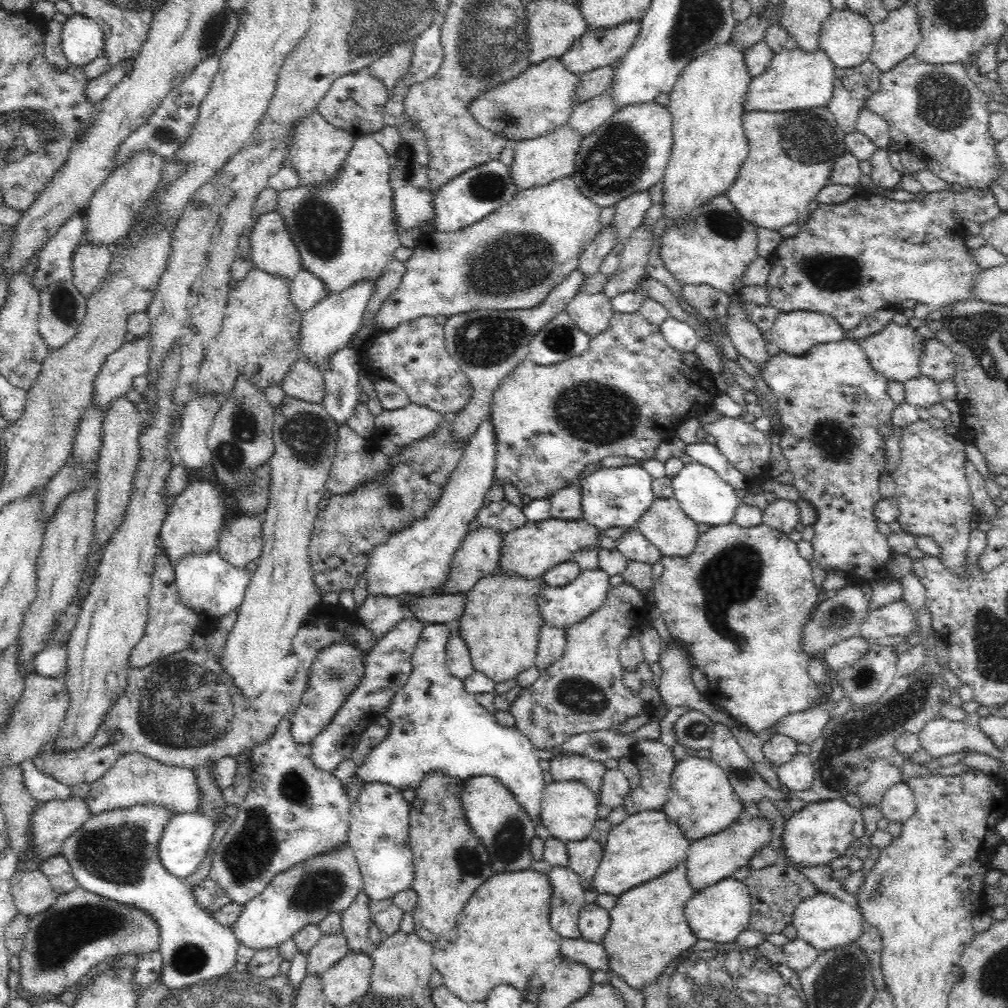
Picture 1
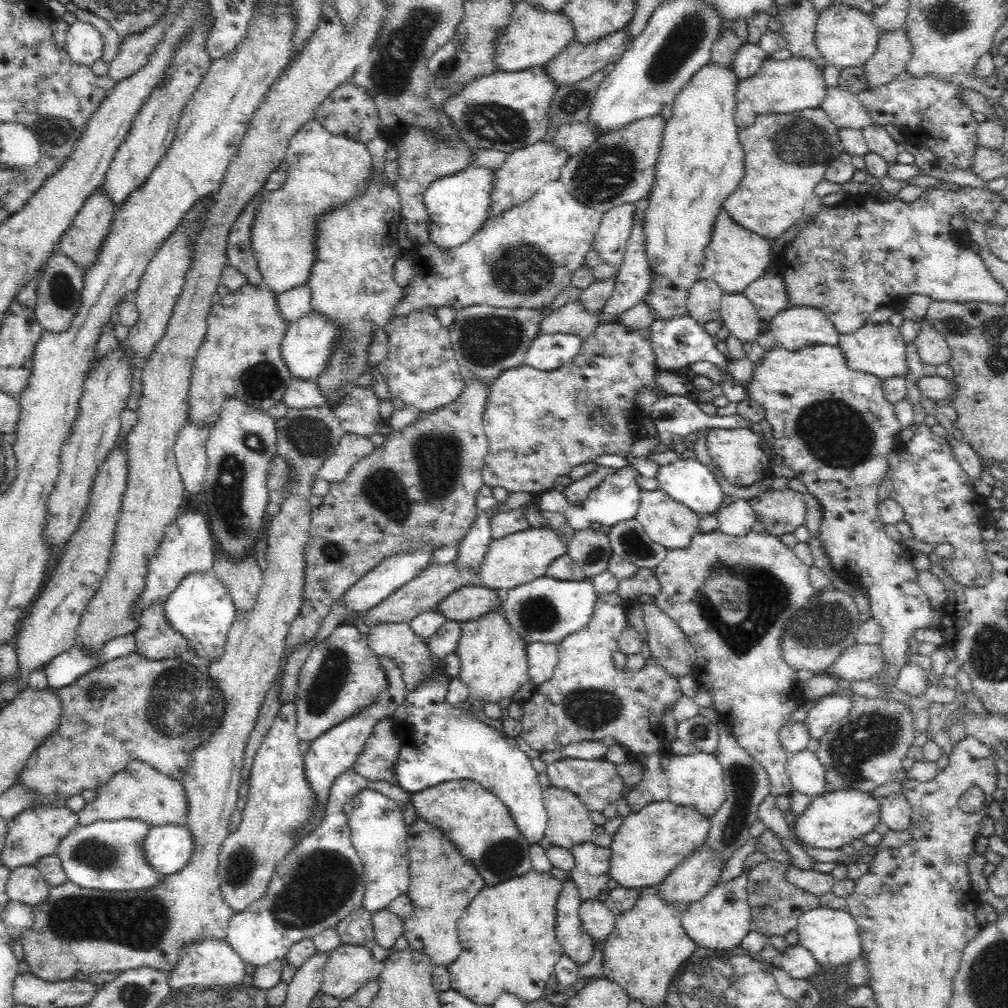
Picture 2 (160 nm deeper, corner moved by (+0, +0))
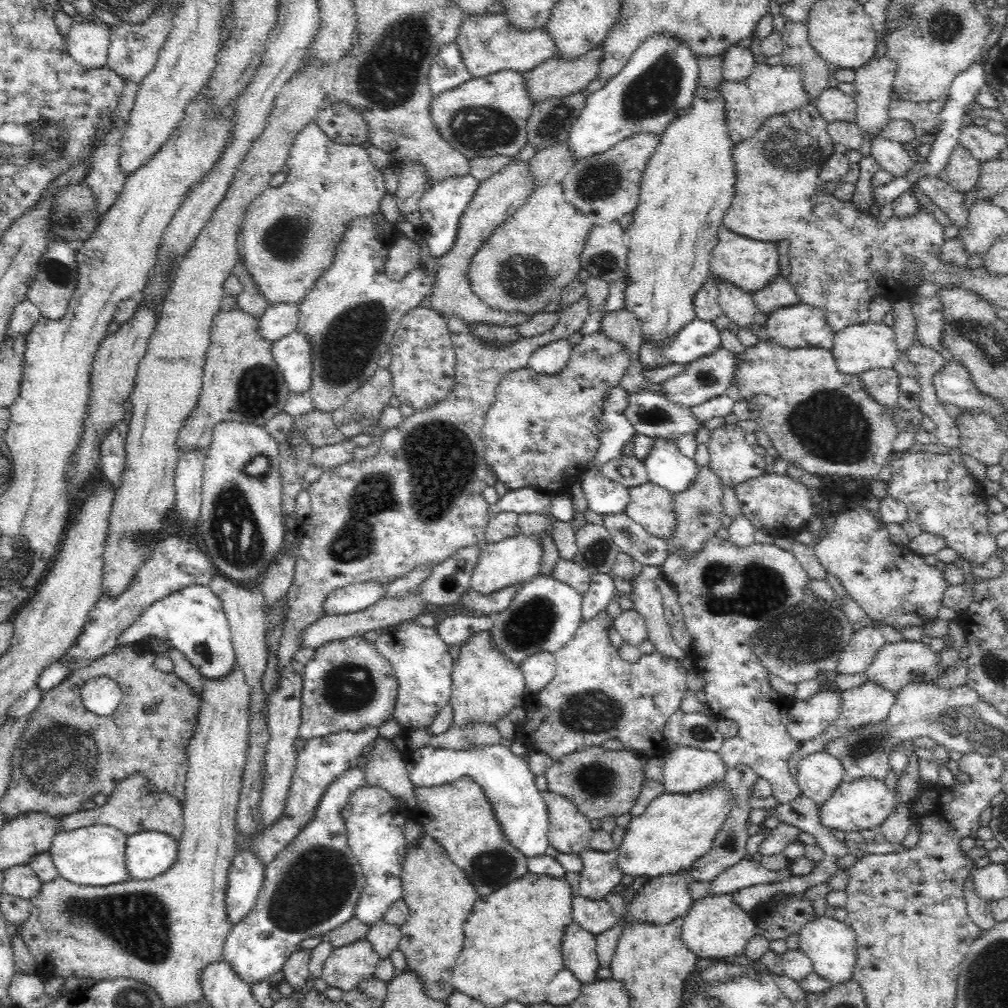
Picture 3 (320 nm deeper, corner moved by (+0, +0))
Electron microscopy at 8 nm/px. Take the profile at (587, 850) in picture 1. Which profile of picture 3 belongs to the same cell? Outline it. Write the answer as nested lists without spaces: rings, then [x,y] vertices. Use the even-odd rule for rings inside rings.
[[[617,850],[579,853],[583,869],[579,872],[579,895],[590,900],[604,899],[620,884],[624,873],[617,864]]]

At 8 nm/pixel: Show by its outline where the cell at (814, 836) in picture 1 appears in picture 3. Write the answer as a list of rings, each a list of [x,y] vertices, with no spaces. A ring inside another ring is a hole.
[[[862,776],[850,781],[842,781],[834,794],[819,808],[821,823],[827,828],[838,828],[842,832],[880,827],[883,820],[893,812],[900,799],[896,788],[890,788],[884,780],[874,776]]]

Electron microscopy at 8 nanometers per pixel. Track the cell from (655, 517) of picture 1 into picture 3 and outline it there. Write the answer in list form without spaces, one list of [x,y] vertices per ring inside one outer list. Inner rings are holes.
[[[650,480],[630,486],[626,492],[628,502],[623,512],[650,534],[662,539],[669,538],[676,526],[671,492]]]

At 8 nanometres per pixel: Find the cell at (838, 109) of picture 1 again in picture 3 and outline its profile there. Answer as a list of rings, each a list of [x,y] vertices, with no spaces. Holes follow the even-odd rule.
[[[829,87],[820,94],[816,108],[819,114],[827,121],[843,121],[853,123],[855,120],[856,104],[852,97],[843,94],[837,88]]]

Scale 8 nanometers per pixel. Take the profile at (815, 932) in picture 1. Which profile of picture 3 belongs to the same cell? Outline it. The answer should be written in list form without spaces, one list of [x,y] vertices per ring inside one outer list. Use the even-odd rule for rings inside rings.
[[[821,917],[809,920],[800,930],[799,949],[812,963],[812,970],[822,979],[832,981],[832,984],[842,984],[853,980],[856,966],[856,933],[846,922],[834,918]]]

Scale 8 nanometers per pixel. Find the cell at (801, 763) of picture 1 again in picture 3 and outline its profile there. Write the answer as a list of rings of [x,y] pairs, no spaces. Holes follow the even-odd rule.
[[[823,750],[800,761],[796,781],[801,794],[811,798],[820,808],[834,794],[844,775],[845,768],[840,760]]]

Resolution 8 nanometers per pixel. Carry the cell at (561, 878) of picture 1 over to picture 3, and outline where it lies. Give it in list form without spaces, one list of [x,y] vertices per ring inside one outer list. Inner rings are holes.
[[[578,923],[565,927],[562,954],[563,966],[583,985],[591,985],[600,978],[597,971],[601,968],[597,957],[596,935],[584,930]]]

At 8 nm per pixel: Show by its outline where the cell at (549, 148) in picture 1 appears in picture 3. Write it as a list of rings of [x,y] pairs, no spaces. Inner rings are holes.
[[[518,162],[506,166],[498,174],[494,174],[486,180],[479,182],[474,196],[466,204],[466,208],[460,214],[460,221],[456,241],[452,248],[442,256],[436,258],[432,292],[430,293],[430,309],[444,320],[450,317],[458,317],[464,323],[471,324],[492,324],[496,326],[516,326],[529,320],[530,316],[523,312],[502,312],[494,310],[485,302],[482,302],[469,285],[467,270],[469,262],[477,250],[480,250],[484,243],[488,242],[493,231],[504,223],[509,216],[512,216],[520,206],[528,200],[528,196],[534,190],[534,176],[531,175],[529,162]]]

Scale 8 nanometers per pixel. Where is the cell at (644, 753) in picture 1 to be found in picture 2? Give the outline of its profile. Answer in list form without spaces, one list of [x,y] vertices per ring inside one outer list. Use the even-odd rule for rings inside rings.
[[[614,594],[598,596],[592,617],[585,628],[570,634],[557,644],[558,662],[552,678],[541,683],[536,690],[522,703],[521,737],[534,749],[550,752],[561,749],[583,740],[602,741],[606,737],[614,739],[622,745],[627,758],[639,763],[645,768],[644,778],[626,796],[626,803],[631,813],[636,813],[650,802],[660,802],[669,798],[669,782],[665,771],[660,766],[660,757],[667,752],[667,741],[662,741],[654,733],[654,728],[660,728],[661,720],[667,711],[672,712],[676,702],[683,695],[679,679],[672,676],[661,664],[653,659],[647,659],[640,670],[618,668],[613,661],[613,654],[618,648],[617,641],[628,624],[626,614],[630,602]]]

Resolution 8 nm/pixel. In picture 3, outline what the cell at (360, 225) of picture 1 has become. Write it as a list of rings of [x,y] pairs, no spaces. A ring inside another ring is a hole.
[[[382,213],[368,218],[354,219],[337,244],[333,263],[315,282],[312,290],[301,302],[296,320],[296,330],[302,331],[311,343],[311,384],[308,395],[316,409],[325,413],[339,409],[355,390],[358,390],[378,370],[378,360],[392,344],[392,340],[401,324],[403,316],[413,308],[419,307],[423,298],[430,296],[433,279],[429,277],[427,267],[419,265],[403,279],[394,282],[384,273],[384,262],[389,257],[390,240],[378,238],[378,224],[384,222]]]

